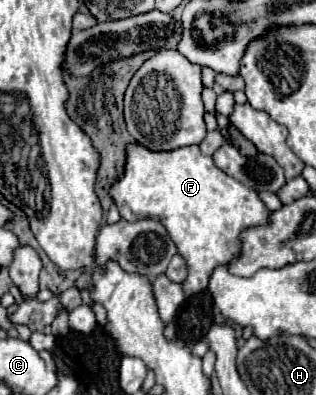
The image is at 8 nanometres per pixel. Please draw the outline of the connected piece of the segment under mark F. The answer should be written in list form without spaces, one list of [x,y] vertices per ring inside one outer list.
[[[138,143],[128,145],[124,177],[112,185],[110,195],[122,219],[136,221],[148,217],[168,229],[178,253],[188,263],[188,277],[182,283],[188,297],[204,291],[210,273],[240,251],[242,231],[266,225],[270,219],[270,211],[258,193],[218,169],[212,157],[202,155],[196,145],[162,153],[148,151]]]

